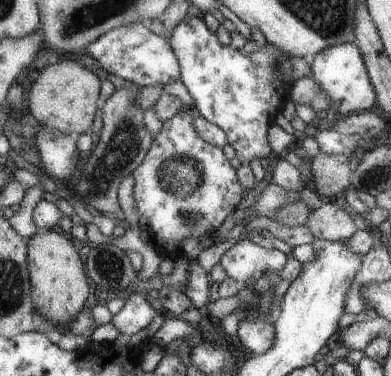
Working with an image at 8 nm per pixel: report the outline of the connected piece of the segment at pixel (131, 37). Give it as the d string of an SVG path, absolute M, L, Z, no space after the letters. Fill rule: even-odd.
M125 23L125 26L107 31L103 38L89 44L87 52L109 74L124 78L140 87L161 84L161 88L164 89L169 82L181 80L179 60L171 48L170 40L156 35L144 23Z

